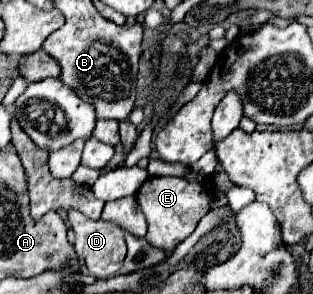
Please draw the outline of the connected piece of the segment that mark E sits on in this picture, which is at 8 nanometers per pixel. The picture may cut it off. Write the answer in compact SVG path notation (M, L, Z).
M150 177L136 193L136 199L148 221L146 241L152 247L162 247L164 251L172 251L178 243L182 243L196 229L202 215L210 211L210 199L204 187L182 177Z

